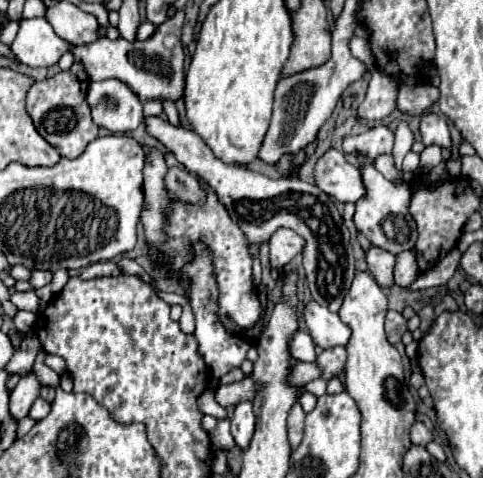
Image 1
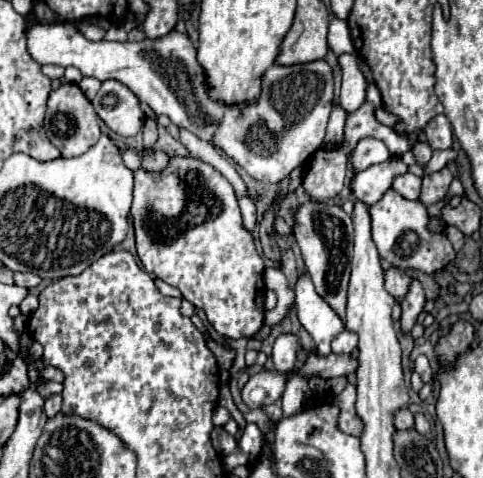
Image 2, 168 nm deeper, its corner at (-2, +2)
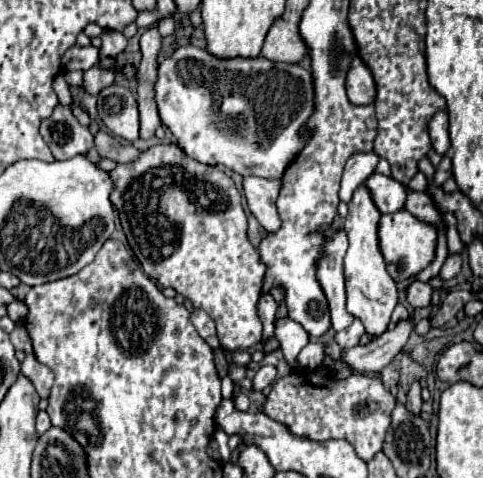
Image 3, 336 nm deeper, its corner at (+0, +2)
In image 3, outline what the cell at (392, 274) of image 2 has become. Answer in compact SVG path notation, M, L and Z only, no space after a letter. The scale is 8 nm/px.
M413 281L413 283L407 287L407 301L409 301L409 305L413 305L415 309L429 307L429 305L431 305L431 293L433 293L433 287L431 287L429 283Z

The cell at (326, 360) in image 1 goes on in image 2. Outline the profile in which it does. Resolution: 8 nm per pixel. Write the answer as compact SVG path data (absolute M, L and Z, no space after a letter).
M343 331L341 335L337 335L331 343L331 349L335 355L349 355L355 351L355 347L357 347L357 335L349 331Z

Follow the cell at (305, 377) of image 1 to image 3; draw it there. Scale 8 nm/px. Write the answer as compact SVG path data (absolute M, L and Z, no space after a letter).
M401 321L391 331L379 335L377 343L357 345L345 351L343 361L361 373L381 373L393 357L403 349L413 331L413 321Z

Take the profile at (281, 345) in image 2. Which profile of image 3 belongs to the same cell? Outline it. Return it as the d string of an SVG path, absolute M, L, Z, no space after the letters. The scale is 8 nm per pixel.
M263 365L259 367L259 371L255 373L253 377L253 391L263 391L267 385L271 385L275 381L275 375L277 375L277 369L273 365Z

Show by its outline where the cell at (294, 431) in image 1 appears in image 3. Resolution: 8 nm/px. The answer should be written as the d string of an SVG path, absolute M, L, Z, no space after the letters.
M285 317L285 319L279 319L275 323L275 337L281 343L281 351L285 353L287 363L293 369L297 369L297 361L295 359L297 359L299 351L309 343L307 331L299 323L295 323L289 317Z

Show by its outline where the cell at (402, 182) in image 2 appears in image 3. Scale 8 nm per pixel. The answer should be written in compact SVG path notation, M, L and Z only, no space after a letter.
M407 191L407 203L405 203L405 209L415 215L419 221L435 227L435 229L447 229L447 223L443 219L443 215L435 209L435 205L431 203L431 197L423 191L423 193L417 193L417 191Z

